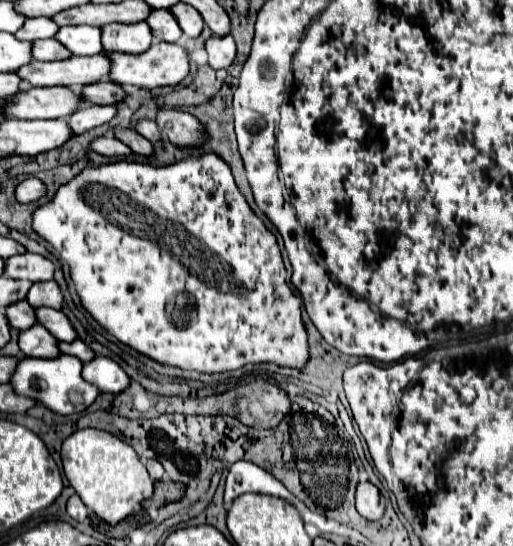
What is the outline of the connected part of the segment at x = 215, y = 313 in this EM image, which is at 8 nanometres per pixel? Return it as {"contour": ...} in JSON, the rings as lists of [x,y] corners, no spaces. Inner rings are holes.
{"contour":[[[219,155],[189,157],[169,167],[117,161],[89,171],[89,175],[61,185],[53,201],[35,211],[33,229],[59,251],[61,261],[69,265],[83,307],[111,335],[159,363],[203,373],[263,361],[303,369],[309,349],[301,321],[301,299],[289,289],[290,273],[283,265],[277,239],[255,217],[239,193],[229,165]],[[115,219],[131,229],[119,225],[117,235]],[[201,243],[211,253],[201,253]]]}

